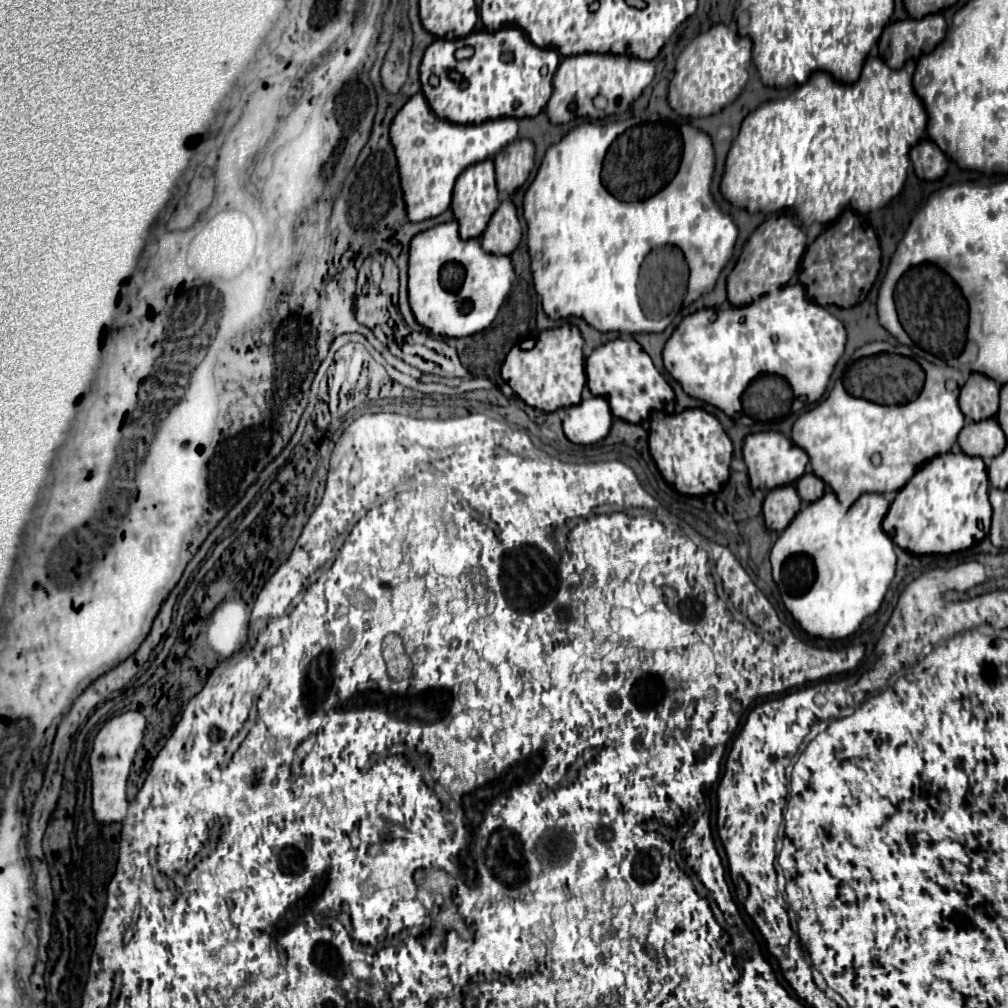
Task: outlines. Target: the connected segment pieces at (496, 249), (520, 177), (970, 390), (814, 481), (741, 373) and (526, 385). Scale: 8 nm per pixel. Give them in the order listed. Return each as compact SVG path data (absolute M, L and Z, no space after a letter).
M504 200L492 214L488 228L480 236L480 244L490 254L512 254L522 236L512 200Z
M530 140L510 142L494 158L496 184L502 194L514 194L530 176L534 168L534 144Z
M970 374L968 382L960 390L960 408L968 420L986 420L992 418L998 410L998 392L1000 386L984 376Z
M808 472L808 474L804 474L804 476L796 482L796 490L798 490L800 498L802 498L806 504L810 504L810 502L816 502L818 498L824 496L826 484L824 484L820 478L816 478L814 474Z
M788 284L776 292L768 292L742 308L702 308L694 314L688 314L668 338L662 358L664 368L674 376L676 382L684 388L686 394L704 400L728 416L734 416L740 410L740 394L744 386L756 374L780 374L788 378L796 396L804 396L808 402L816 402L828 386L828 380L834 372L836 362L844 354L846 346L846 328L844 324L832 316L826 308L808 300L802 284Z
M576 326L552 328L540 334L532 350L514 346L502 364L502 378L532 408L554 412L558 408L580 404L582 388L586 384L580 330Z

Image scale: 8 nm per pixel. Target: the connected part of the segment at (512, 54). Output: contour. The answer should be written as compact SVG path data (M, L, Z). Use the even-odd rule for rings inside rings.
M512 26L498 32L472 32L458 40L434 40L422 58L420 82L430 108L454 124L480 124L502 116L532 118L552 94L552 76L558 64L560 56L556 50L534 46L520 28ZM462 46L472 46L474 56L456 60L454 50ZM452 72L458 74L456 80L450 78ZM434 78L438 78L438 86Z

